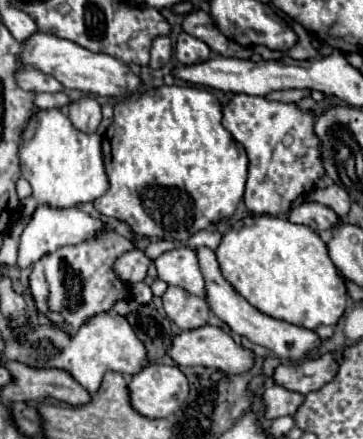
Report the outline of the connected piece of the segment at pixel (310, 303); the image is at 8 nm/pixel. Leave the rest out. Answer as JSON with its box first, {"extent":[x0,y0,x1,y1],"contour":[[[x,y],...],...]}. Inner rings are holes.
{"extent":[215,215,347,329],"contour":[[[247,215],[235,221],[221,235],[221,243],[215,249],[215,255],[223,277],[233,285],[233,289],[239,295],[243,295],[253,307],[257,307],[261,313],[269,317],[283,319],[287,323],[293,323],[305,329],[315,329],[319,325],[335,327],[347,309],[345,283],[337,275],[337,267],[327,255],[323,239],[309,227],[289,223],[287,219],[275,217],[275,215],[253,215],[253,217]]]}

